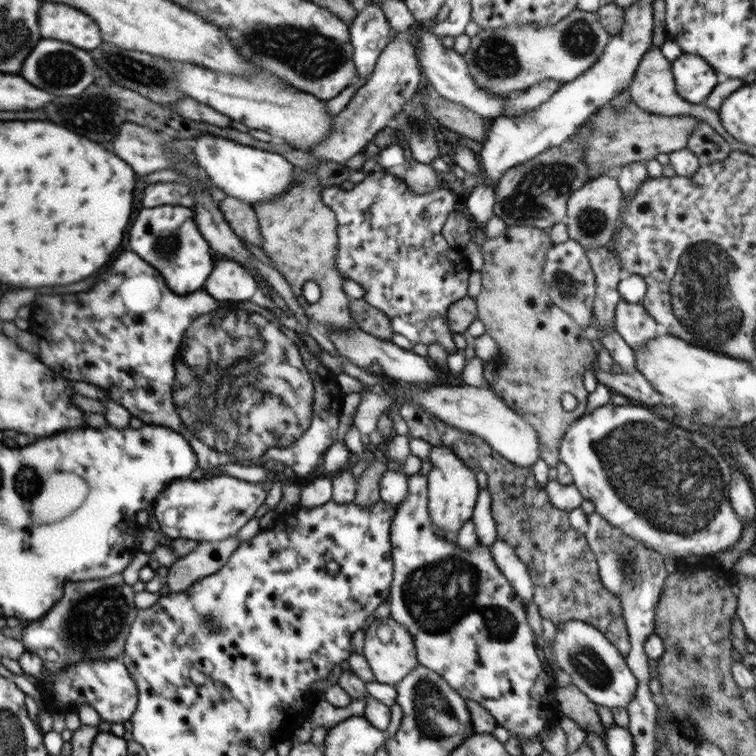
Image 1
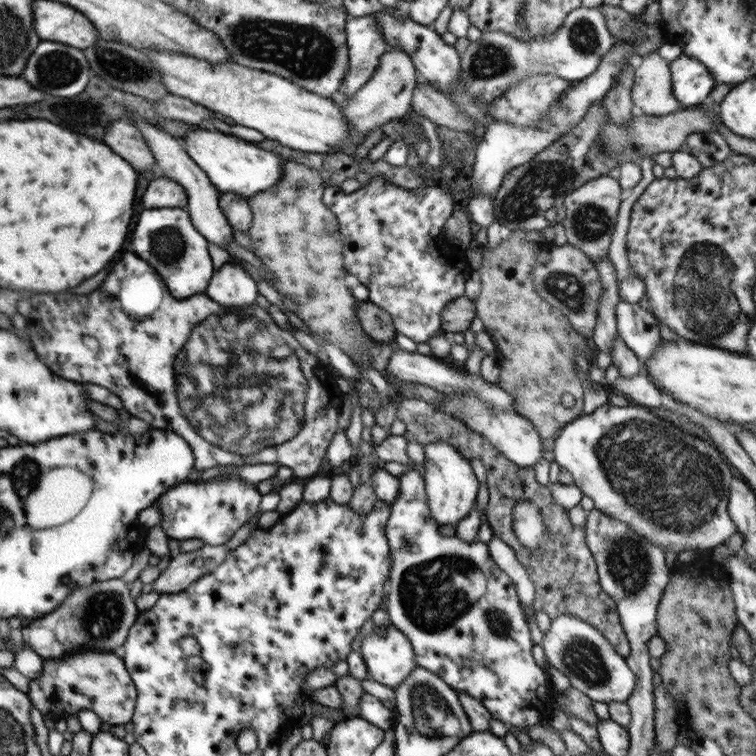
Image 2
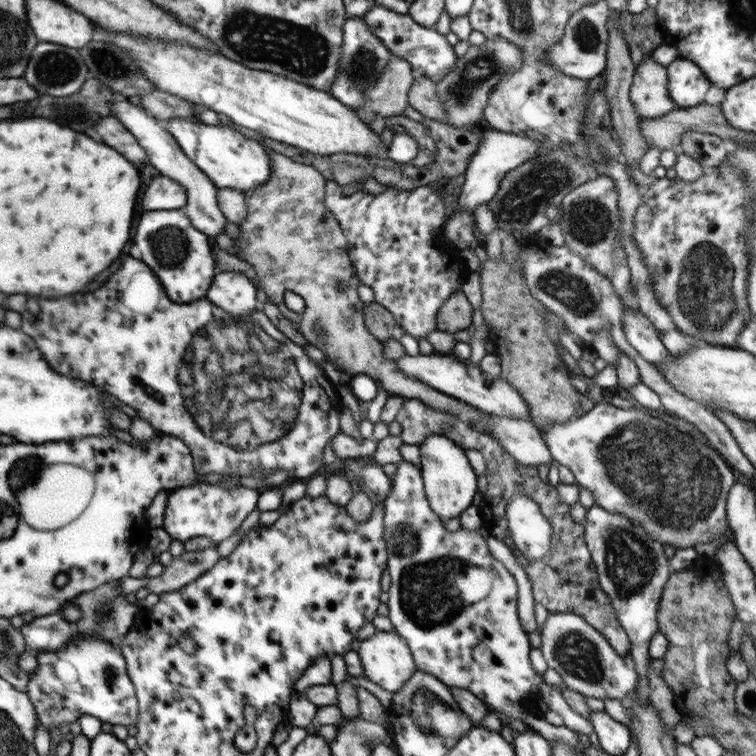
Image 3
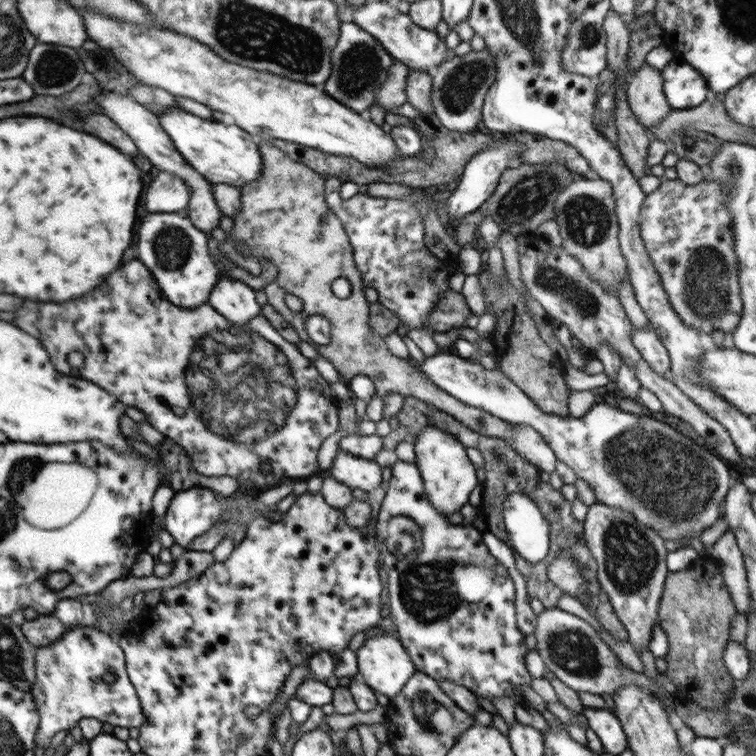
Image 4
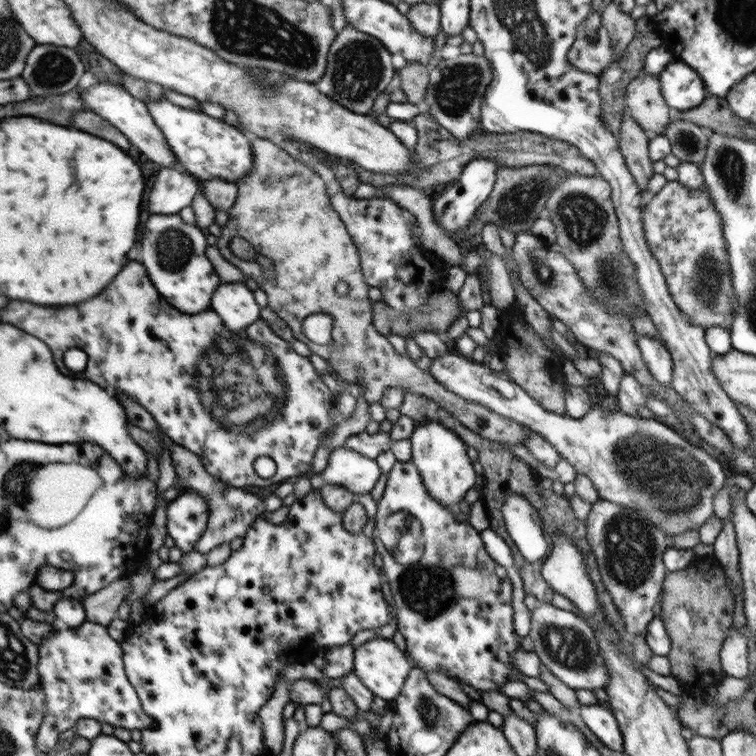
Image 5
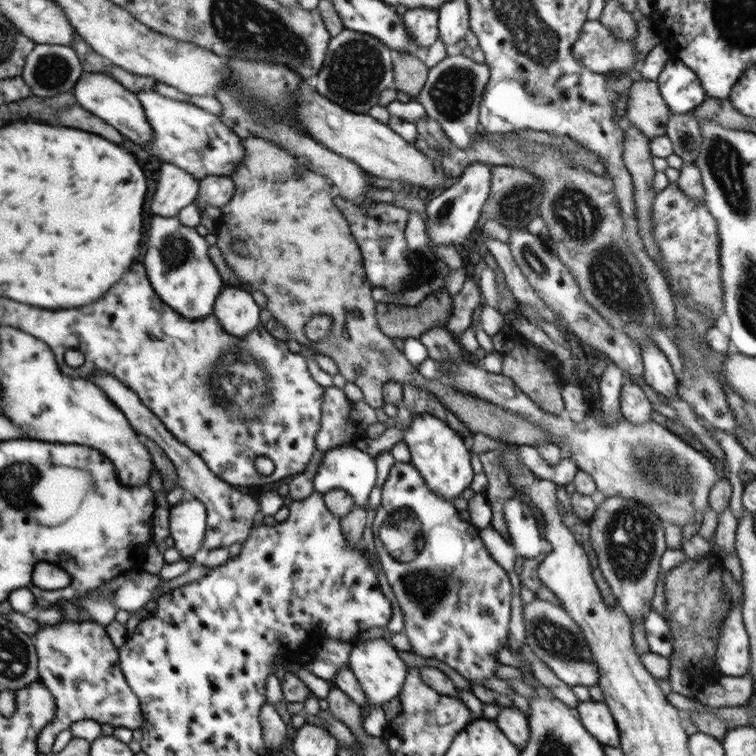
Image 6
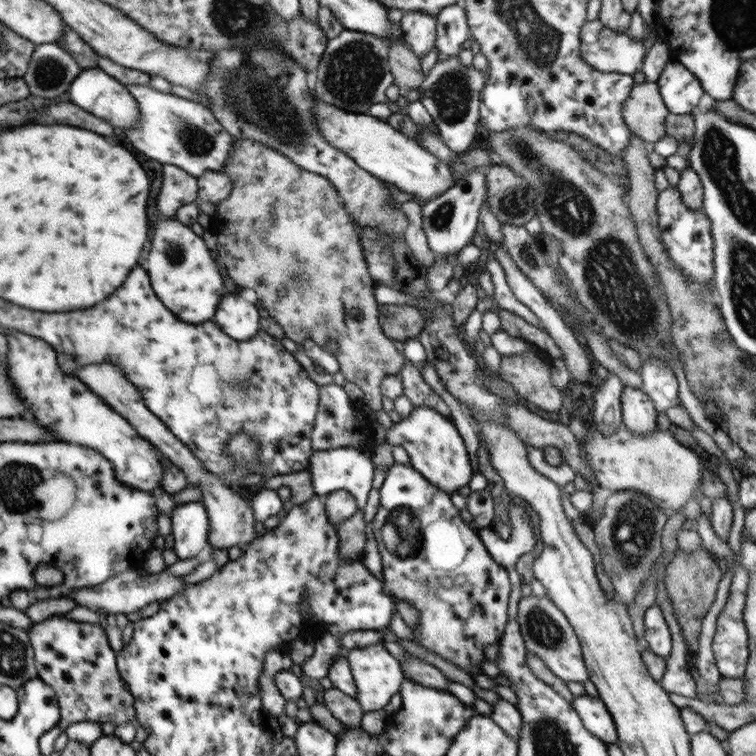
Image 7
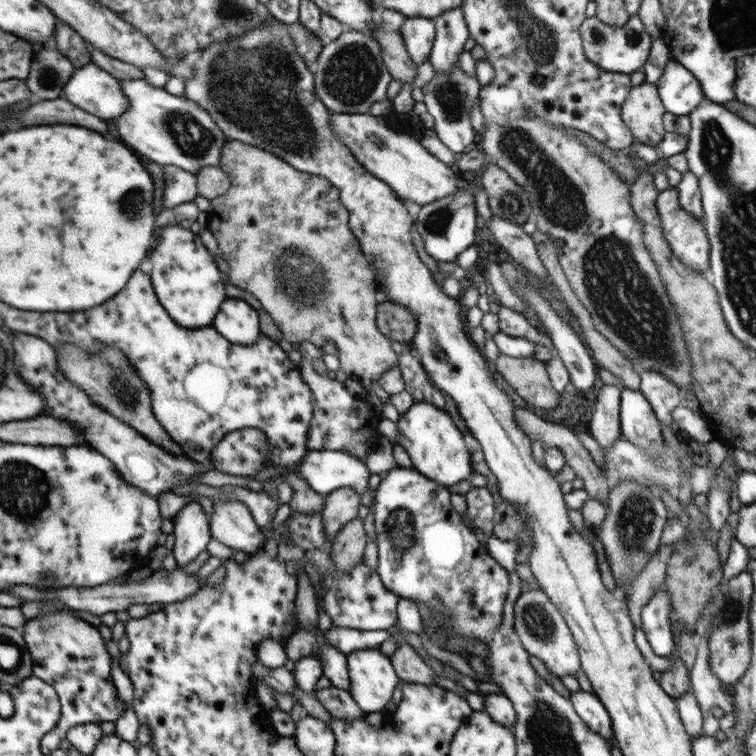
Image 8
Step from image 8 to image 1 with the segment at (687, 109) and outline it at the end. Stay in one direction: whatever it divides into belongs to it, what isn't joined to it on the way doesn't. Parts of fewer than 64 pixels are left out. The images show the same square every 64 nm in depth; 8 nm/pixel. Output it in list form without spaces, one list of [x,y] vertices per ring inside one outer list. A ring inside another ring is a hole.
[[[683,52],[671,64],[676,92],[690,104],[704,102],[721,79],[714,68],[696,54]]]

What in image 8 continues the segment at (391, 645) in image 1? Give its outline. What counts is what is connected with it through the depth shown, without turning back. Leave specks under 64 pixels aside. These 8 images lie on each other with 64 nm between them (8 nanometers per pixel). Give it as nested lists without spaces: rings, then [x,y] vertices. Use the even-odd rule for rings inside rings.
[[[379,647],[356,650],[346,655],[350,694],[367,712],[385,711],[400,678],[388,655]]]

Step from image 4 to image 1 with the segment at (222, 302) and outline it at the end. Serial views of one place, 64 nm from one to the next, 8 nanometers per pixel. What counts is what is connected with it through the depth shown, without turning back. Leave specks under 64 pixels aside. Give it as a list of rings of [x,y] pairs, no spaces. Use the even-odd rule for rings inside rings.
[[[220,258],[210,276],[206,278],[204,290],[216,300],[228,302],[246,302],[252,300],[256,292],[256,280],[244,270],[244,267],[230,258]]]

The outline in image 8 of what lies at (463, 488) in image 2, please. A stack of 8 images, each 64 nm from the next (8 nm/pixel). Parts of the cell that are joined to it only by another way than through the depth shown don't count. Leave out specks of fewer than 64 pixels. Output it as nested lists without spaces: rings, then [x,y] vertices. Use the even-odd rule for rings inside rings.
[[[417,402],[399,417],[395,444],[405,448],[414,470],[447,489],[460,481],[471,479],[474,474],[472,454],[466,447],[462,431],[448,411],[429,402]]]

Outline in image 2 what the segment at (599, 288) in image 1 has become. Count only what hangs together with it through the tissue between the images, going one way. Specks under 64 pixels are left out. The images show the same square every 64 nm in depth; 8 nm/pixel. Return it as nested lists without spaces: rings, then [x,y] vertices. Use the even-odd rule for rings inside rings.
[[[608,256],[602,260],[594,260],[602,281],[602,298],[598,306],[598,324],[595,324],[593,338],[590,341],[595,352],[609,352],[613,350],[613,342],[617,338],[617,320],[615,310],[621,301],[618,290],[617,273],[614,264]]]

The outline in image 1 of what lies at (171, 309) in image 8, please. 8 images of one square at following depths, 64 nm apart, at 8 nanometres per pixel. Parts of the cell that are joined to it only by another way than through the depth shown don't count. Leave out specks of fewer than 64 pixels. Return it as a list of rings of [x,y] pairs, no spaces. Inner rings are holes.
[[[172,204],[140,210],[138,218],[134,220],[134,228],[130,230],[128,242],[132,252],[138,252],[138,256],[146,256],[146,261],[165,276],[170,289],[182,296],[203,290],[206,278],[214,270],[208,243],[198,228],[197,213],[193,208]]]

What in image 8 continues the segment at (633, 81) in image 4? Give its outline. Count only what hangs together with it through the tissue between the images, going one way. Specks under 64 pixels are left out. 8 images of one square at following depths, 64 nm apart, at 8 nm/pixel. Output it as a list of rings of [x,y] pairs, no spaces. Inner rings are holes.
[[[644,82],[630,89],[622,103],[621,117],[635,142],[657,147],[667,134],[664,113],[656,84]]]

